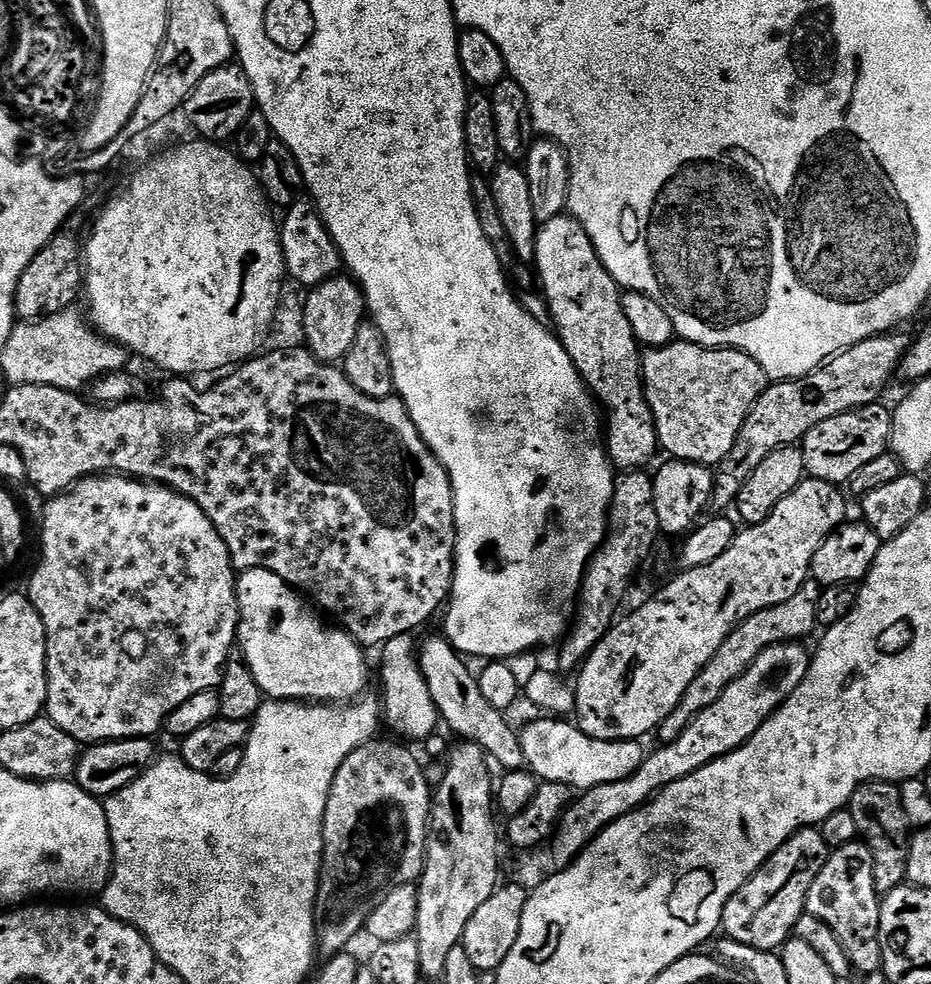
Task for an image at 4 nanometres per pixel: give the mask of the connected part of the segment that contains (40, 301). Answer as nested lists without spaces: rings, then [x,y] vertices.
[[[61,230],[26,266],[16,291],[16,315],[21,321],[35,322],[71,309],[76,295],[81,295],[84,282],[82,240],[69,230]]]

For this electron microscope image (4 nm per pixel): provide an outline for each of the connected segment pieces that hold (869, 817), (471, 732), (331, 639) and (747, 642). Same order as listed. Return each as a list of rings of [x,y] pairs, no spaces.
[[[871,780],[854,790],[850,801],[854,822],[858,822],[859,839],[868,847],[874,858],[874,886],[883,894],[900,887],[906,881],[906,862],[910,858],[910,825],[902,810],[900,790],[895,783]]]
[[[440,634],[430,637],[421,648],[419,645],[418,659],[420,672],[436,704],[439,719],[448,723],[449,730],[457,732],[461,741],[477,744],[495,763],[497,760],[501,764],[501,769],[513,772],[524,768],[522,742],[517,729],[508,725],[509,717],[505,713],[494,710],[494,706],[486,702],[476,681],[477,673],[468,669],[469,661],[453,648],[451,642]]]
[[[261,568],[240,572],[236,581],[236,597],[240,607],[238,647],[250,666],[250,674],[254,674],[254,682],[258,682],[265,697],[297,702],[352,702],[365,691],[363,688],[368,684],[365,649],[343,628],[331,623],[323,624],[319,620],[321,617],[302,599],[301,593],[282,582],[278,574]]]
[[[809,578],[800,587],[798,594],[794,594],[794,598],[790,598],[790,602],[782,602],[778,606],[758,610],[758,614],[742,621],[728,635],[726,642],[722,642],[722,646],[718,646],[718,654],[714,654],[714,658],[710,658],[710,662],[706,662],[706,666],[702,666],[698,678],[694,678],[694,682],[690,682],[686,694],[682,694],[682,702],[678,702],[678,706],[674,706],[674,710],[670,710],[670,714],[666,714],[666,718],[658,729],[658,736],[661,736],[659,739],[664,742],[677,740],[686,730],[686,726],[690,726],[690,722],[698,714],[702,714],[702,710],[706,710],[706,706],[714,706],[714,702],[718,702],[718,698],[722,698],[722,690],[726,690],[726,686],[730,686],[730,682],[738,679],[754,662],[754,658],[758,658],[758,654],[762,654],[762,650],[766,650],[772,644],[803,641],[805,639],[803,636],[810,635],[814,630],[817,631],[816,603],[820,597],[821,587],[822,585],[816,580]]]

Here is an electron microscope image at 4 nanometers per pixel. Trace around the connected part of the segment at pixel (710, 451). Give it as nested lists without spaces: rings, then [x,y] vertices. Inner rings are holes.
[[[677,339],[661,348],[648,348],[642,356],[644,393],[650,410],[656,419],[656,439],[659,447],[668,451],[669,457],[689,460],[692,464],[719,465],[734,450],[738,434],[754,406],[770,381],[754,358],[737,348],[704,348],[689,340]]]

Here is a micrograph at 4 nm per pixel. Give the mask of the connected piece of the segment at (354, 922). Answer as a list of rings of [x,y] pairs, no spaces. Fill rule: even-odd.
[[[377,738],[354,750],[354,754],[338,766],[338,774],[330,786],[324,815],[324,857],[316,895],[316,946],[324,958],[345,951],[348,943],[365,931],[374,906],[378,906],[390,890],[403,884],[416,884],[424,873],[428,815],[432,812],[434,792],[430,784],[428,788],[423,766],[408,749],[411,747],[392,740]]]

